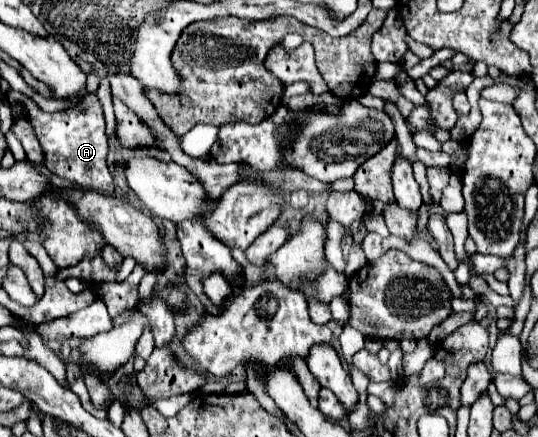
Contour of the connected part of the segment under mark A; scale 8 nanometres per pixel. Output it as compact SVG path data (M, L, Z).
M23 98L23 100L25 100L25 114L29 114L29 120L35 126L35 134L41 142L47 168L53 174L73 180L77 184L113 192L115 184L113 184L113 176L107 168L107 136L105 136L105 120L99 118L101 112L47 114L47 112L39 112L39 106L33 100L29 100L29 98Z

